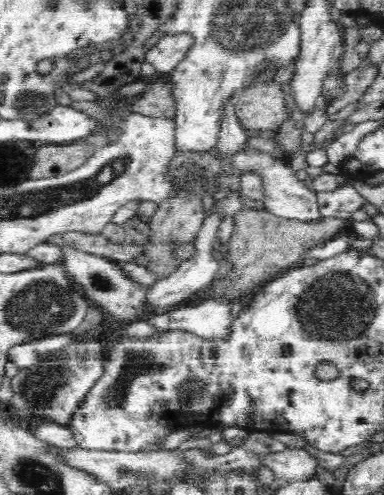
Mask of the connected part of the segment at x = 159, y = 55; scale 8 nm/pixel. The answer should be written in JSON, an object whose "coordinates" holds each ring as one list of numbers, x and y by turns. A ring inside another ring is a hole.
{"coordinates":[[185,32,160,35,158,43,146,51,145,59,162,73,172,72,194,47,196,36]]}

